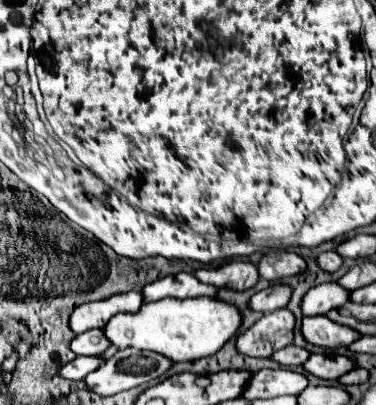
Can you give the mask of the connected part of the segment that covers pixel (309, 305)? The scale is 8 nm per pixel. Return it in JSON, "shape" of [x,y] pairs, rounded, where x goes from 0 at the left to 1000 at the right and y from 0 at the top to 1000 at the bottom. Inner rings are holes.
{"shape":[[[856,699],[830,709],[803,733],[803,773],[809,778],[862,778],[872,763],[894,763],[926,743],[926,719],[904,714],[894,699]]]}

